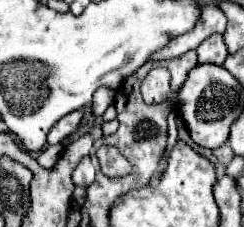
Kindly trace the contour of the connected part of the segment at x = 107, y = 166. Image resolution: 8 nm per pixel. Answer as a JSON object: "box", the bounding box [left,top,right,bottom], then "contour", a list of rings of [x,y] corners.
{"box":[99,147,131,177],"contour":[[[115,147],[99,149],[99,165],[107,177],[123,177],[131,171],[131,163],[123,159]]]}

